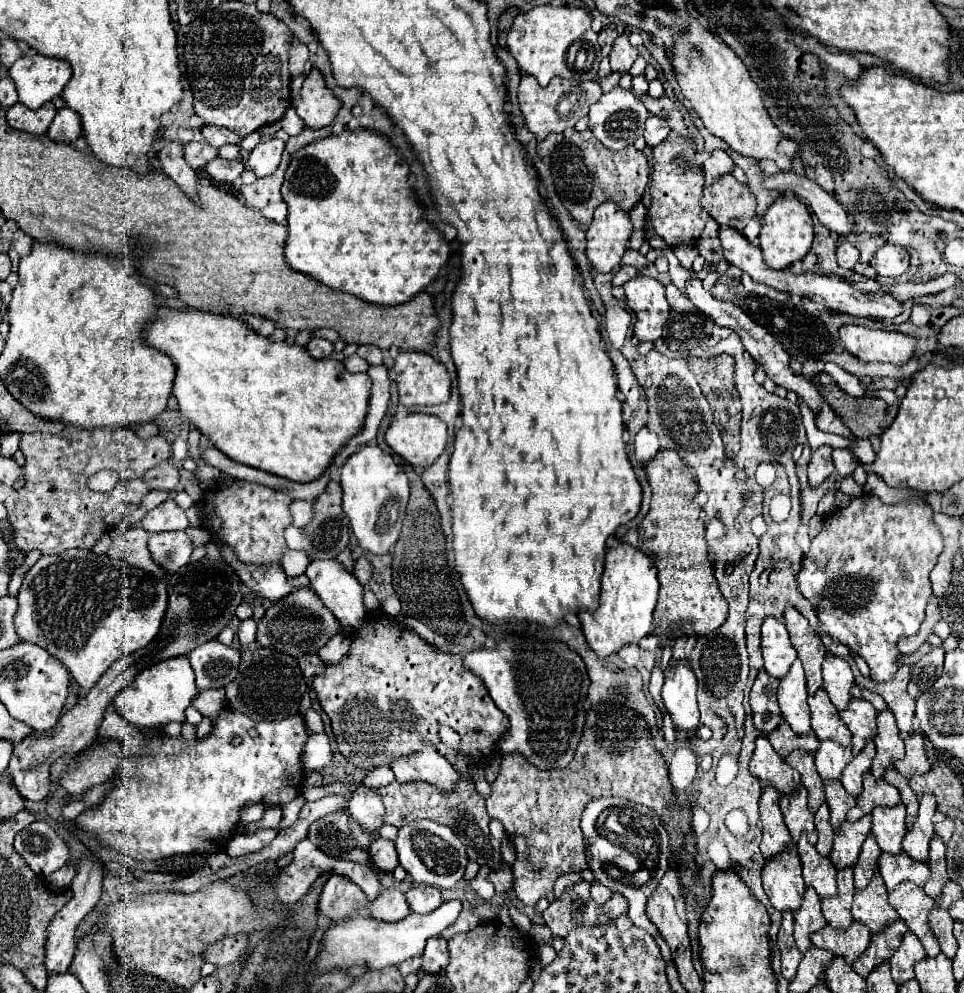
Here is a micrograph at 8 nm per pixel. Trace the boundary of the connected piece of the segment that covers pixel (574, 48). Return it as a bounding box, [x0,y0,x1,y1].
[507,4,601,86]

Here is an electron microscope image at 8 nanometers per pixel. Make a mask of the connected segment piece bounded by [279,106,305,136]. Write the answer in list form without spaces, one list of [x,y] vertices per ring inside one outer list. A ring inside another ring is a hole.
[[[289,106],[289,110],[283,114],[283,118],[281,118],[279,122],[281,122],[281,128],[283,128],[289,136],[297,136],[297,134],[305,128],[305,122],[301,122],[301,118],[297,116],[295,106]]]

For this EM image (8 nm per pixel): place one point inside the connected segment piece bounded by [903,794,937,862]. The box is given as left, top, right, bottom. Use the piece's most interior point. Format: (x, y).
(916, 842)

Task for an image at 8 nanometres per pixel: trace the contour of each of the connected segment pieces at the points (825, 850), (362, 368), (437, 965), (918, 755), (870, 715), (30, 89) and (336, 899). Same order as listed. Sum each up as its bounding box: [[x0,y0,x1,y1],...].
[[815,802,833,856],[343,354,369,372],[421,938,449,976],[895,732,931,778],[841,698,877,756],[9,54,71,108],[319,874,367,922]]

